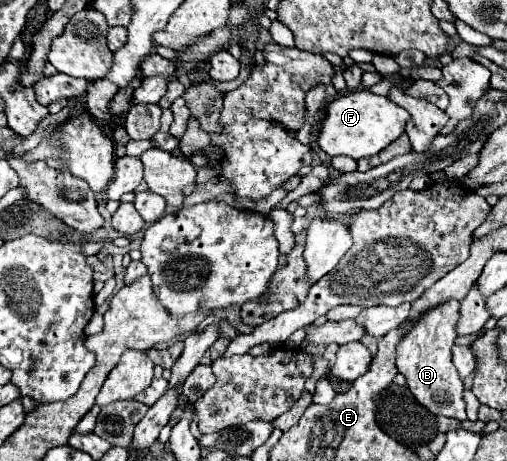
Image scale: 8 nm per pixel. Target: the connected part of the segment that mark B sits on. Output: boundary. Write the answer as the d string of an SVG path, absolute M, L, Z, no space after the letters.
M449 299L449 303L441 303L425 313L421 313L419 319L409 321L409 325L401 325L403 337L397 345L397 369L407 377L407 387L411 389L413 397L427 407L433 415L445 415L445 417L455 417L455 419L467 419L465 415L465 401L463 401L463 381L459 379L459 373L451 361L451 347L455 343L455 323L459 319L459 301Z

